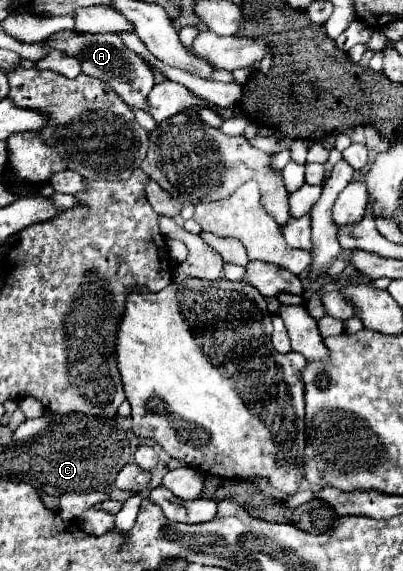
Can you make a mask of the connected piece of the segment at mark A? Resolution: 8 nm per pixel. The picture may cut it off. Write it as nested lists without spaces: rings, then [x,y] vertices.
[[[57,31],[53,33],[47,41],[45,41],[51,49],[57,49],[69,57],[77,57],[81,61],[81,73],[89,75],[89,77],[97,77],[105,83],[111,85],[111,89],[131,107],[139,107],[147,111],[147,95],[153,89],[153,75],[151,71],[145,67],[143,59],[129,51],[121,39],[113,33],[77,33],[77,31]]]

